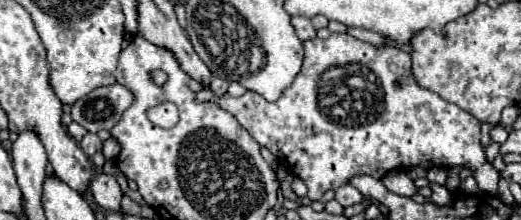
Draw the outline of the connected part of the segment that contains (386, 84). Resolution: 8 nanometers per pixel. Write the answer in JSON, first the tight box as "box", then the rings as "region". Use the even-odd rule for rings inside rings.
{"box":[219,32,500,200],"region":[[[347,32],[331,34],[327,40],[305,40],[303,46],[305,58],[301,72],[279,100],[267,102],[257,92],[247,90],[239,98],[223,94],[219,98],[219,106],[229,110],[261,146],[267,146],[281,164],[307,184],[309,200],[321,200],[327,190],[347,184],[353,176],[369,174],[373,178],[383,178],[395,168],[409,170],[413,166],[421,166],[425,170],[433,166],[465,166],[471,168],[481,192],[497,194],[500,174],[492,163],[487,163],[485,150],[479,144],[481,124],[459,106],[449,104],[431,90],[417,86],[417,82],[413,82],[409,54],[405,50],[393,46],[373,46]]]}

